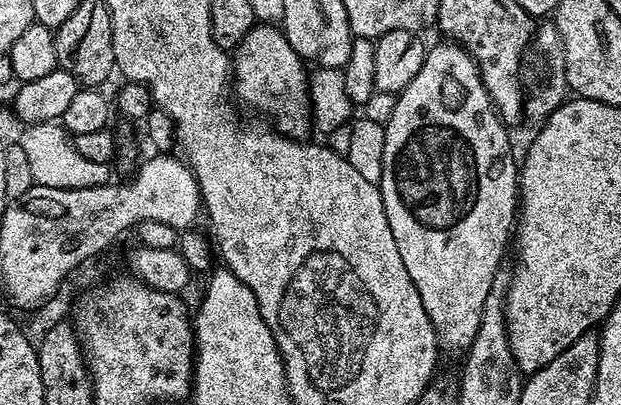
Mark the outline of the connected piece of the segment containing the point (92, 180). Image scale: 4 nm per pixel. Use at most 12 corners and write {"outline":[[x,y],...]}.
{"outline":[[62,122],[32,123],[19,143],[30,182],[89,189],[111,167],[77,153]]}

